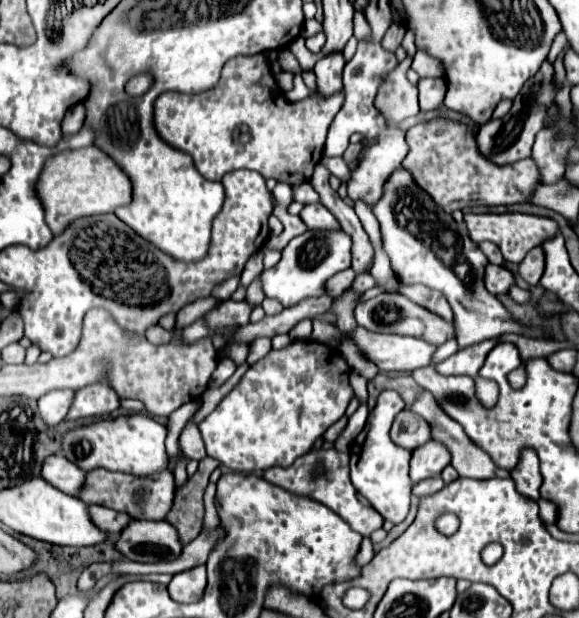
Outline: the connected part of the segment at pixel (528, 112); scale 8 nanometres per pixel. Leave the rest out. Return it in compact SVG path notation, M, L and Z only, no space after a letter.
M544 61L540 71L534 77L530 77L530 81L526 81L522 91L516 95L512 109L502 119L490 119L488 123L480 125L476 141L478 141L480 153L486 155L488 161L494 161L496 165L508 165L508 163L516 163L530 157L534 137L544 127L546 111L554 103L554 97L556 97L552 77L554 77L554 67L548 61Z

